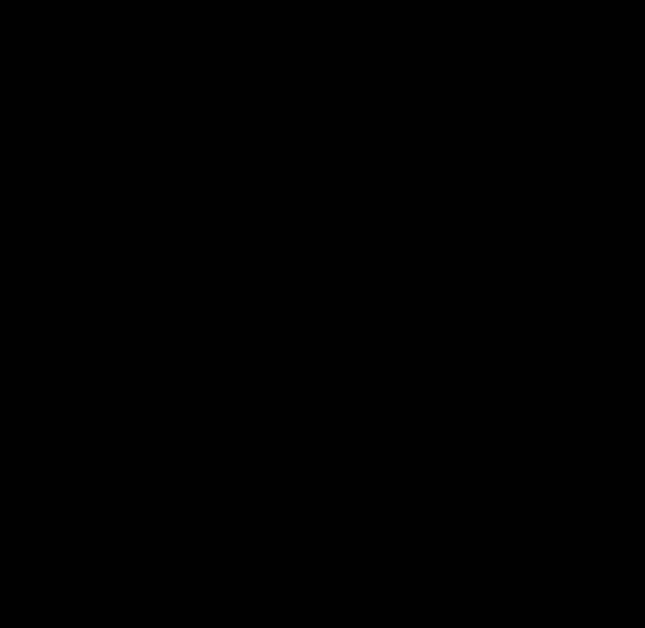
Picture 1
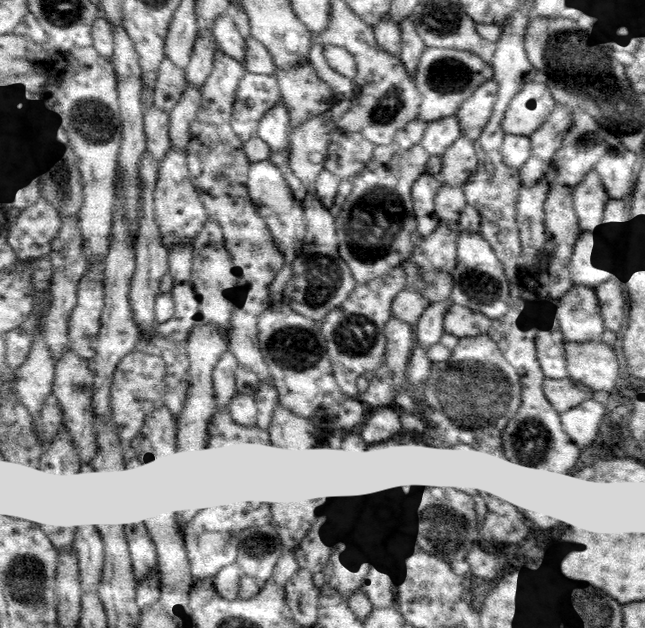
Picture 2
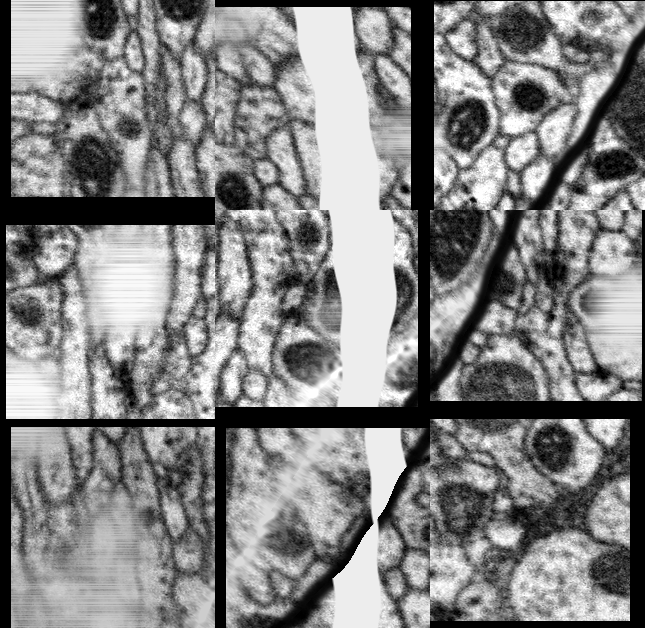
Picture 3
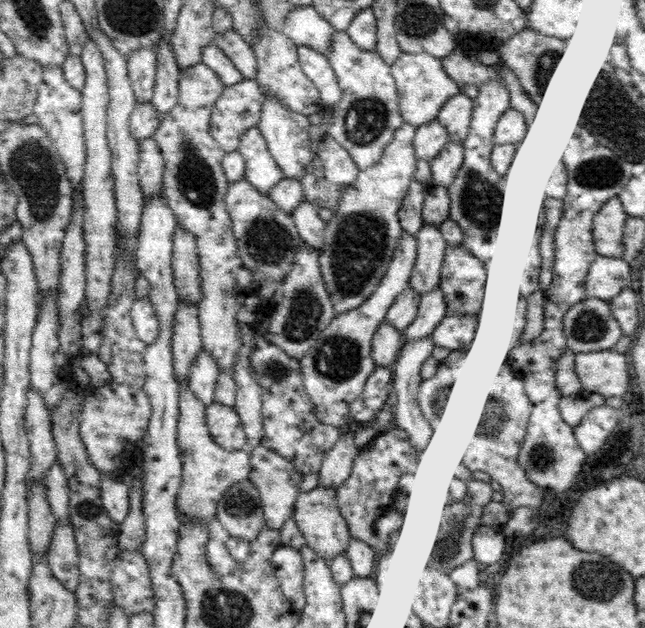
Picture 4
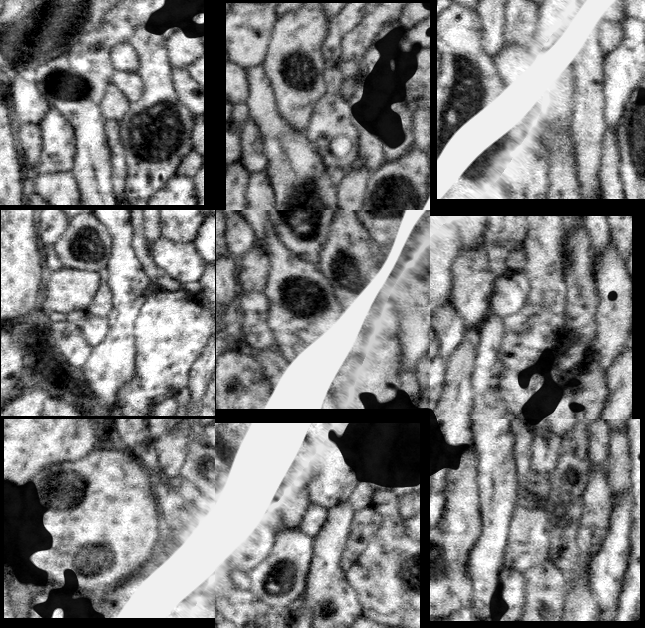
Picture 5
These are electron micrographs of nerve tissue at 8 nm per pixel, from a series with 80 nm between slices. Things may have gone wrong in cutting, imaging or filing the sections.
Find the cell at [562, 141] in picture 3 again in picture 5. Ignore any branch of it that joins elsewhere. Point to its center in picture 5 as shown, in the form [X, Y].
[185, 45]

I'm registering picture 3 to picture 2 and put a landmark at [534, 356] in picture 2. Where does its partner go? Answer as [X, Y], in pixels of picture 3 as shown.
[561, 350]

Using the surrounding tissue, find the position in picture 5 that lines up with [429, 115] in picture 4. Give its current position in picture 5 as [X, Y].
[234, 62]

